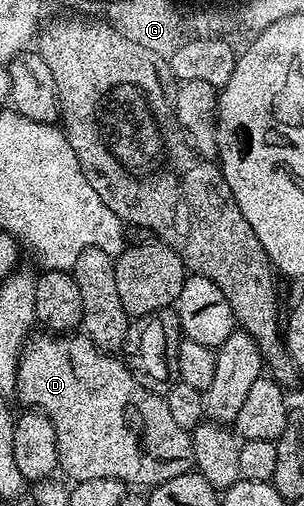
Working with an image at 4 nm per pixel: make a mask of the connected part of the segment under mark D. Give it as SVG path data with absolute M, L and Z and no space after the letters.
M39 333L33 334L25 342L23 349L20 350L20 360L17 365L16 373L16 394L17 400L21 399L28 409L35 409L50 421L50 425L56 430L56 444L58 445L58 467L62 472L72 478L72 481L81 483L82 481L94 481L94 477L114 477L126 485L137 483L140 489L151 489L158 486L162 481L170 481L170 477L182 477L185 473L193 470L195 455L192 448L191 434L175 424L168 408L168 400L163 394L155 391L148 391L141 385L136 378L128 372L128 365L123 358L107 351L100 351L94 346L87 335L83 333Z

